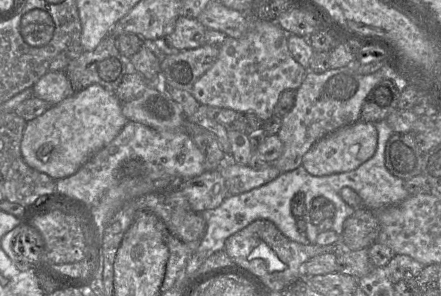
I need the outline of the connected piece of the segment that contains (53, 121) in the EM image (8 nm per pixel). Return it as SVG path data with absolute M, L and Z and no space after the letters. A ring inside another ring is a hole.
M98 84L72 93L42 115L28 121L21 141L21 155L33 169L61 180L75 174L93 155L121 132L128 120L114 91Z

